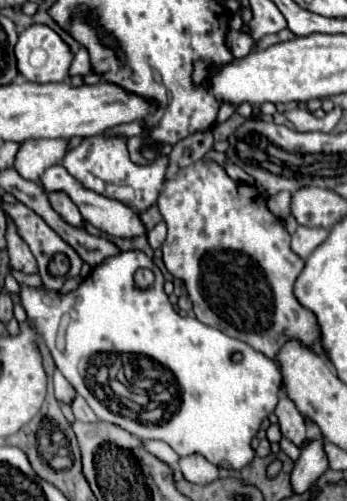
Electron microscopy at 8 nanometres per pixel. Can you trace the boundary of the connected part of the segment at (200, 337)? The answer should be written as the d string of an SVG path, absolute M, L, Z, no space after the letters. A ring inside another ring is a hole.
M133 250L133 252L121 252L109 260L105 260L105 264L93 268L93 272L79 284L77 290L69 292L69 294L57 294L53 290L37 290L37 288L31 288L31 286L23 286L21 284L21 290L19 290L19 298L21 298L21 304L29 316L29 320L37 326L37 332L43 336L45 344L49 346L51 350L51 356L57 364L57 368L63 372L63 376L69 380L69 384L75 388L77 394L81 394L87 404L91 406L91 410L95 412L95 416L99 420L105 420L105 422L113 422L121 428L125 428L127 432L143 438L143 440L163 440L167 442L179 456L189 456L193 452L199 452L203 454L209 462L213 462L215 466L221 466L221 468L233 468L233 470L241 470L243 466L249 464L249 460L255 456L253 448L251 448L251 440L253 436L257 434L263 418L267 418L275 404L277 404L277 398L279 398L279 384L281 384L281 372L277 370L275 362L269 360L267 356L261 356L261 352L253 350L249 344L241 342L241 340L233 340L229 338L227 334L223 334L221 330L213 328L213 326L205 326L203 322L199 322L197 318L189 318L189 316L179 316L173 308L171 308L171 302L163 290L163 274L161 270L151 262L151 258L147 258L141 250ZM139 268L149 268L153 274L155 274L155 284L153 288L149 290L137 290L135 284L131 282L131 276L135 274L135 270ZM233 352L241 352L243 354L243 360L233 364L231 362L231 354Z

